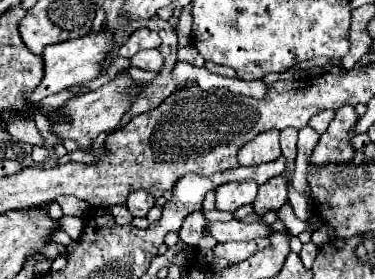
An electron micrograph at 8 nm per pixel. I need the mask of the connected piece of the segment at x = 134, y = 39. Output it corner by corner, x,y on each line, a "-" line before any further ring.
143,27
143,29
137,29
129,35
129,39
121,45
119,55
125,59
131,59
137,51
153,49
153,47
159,47
159,35
147,27

